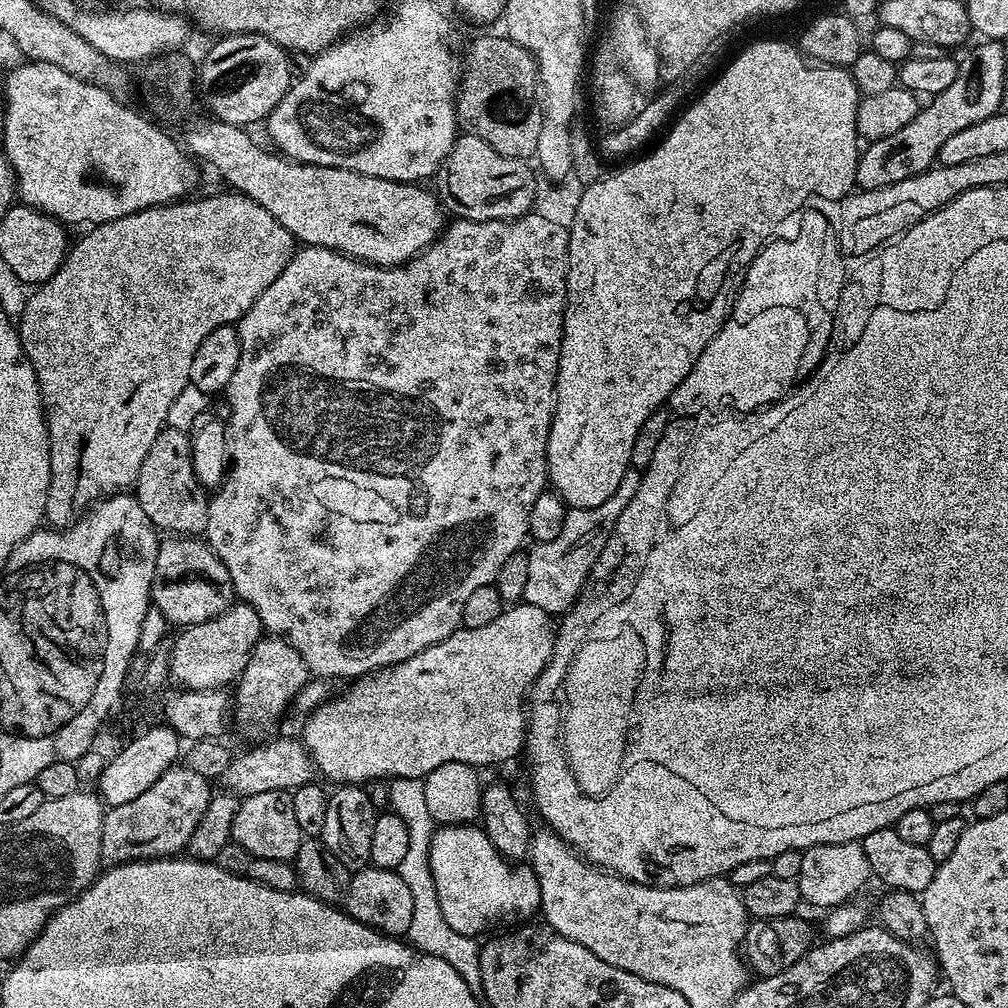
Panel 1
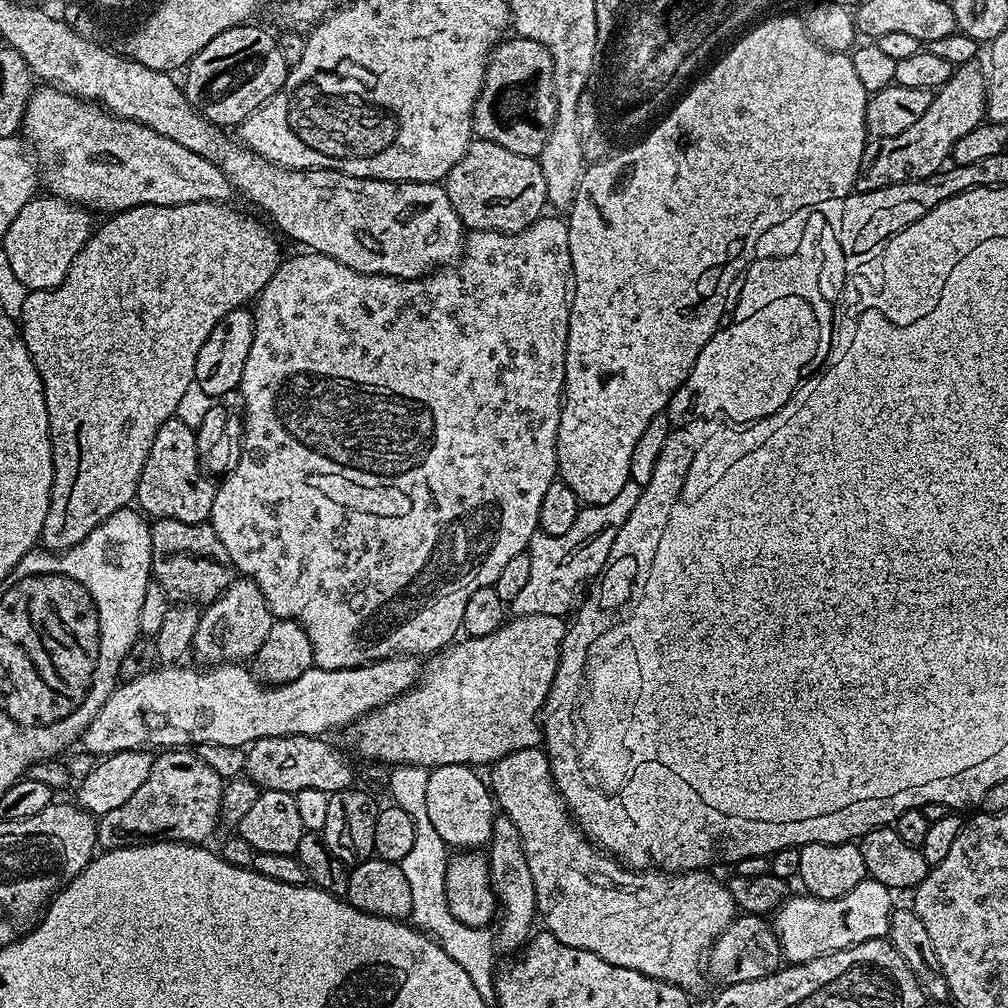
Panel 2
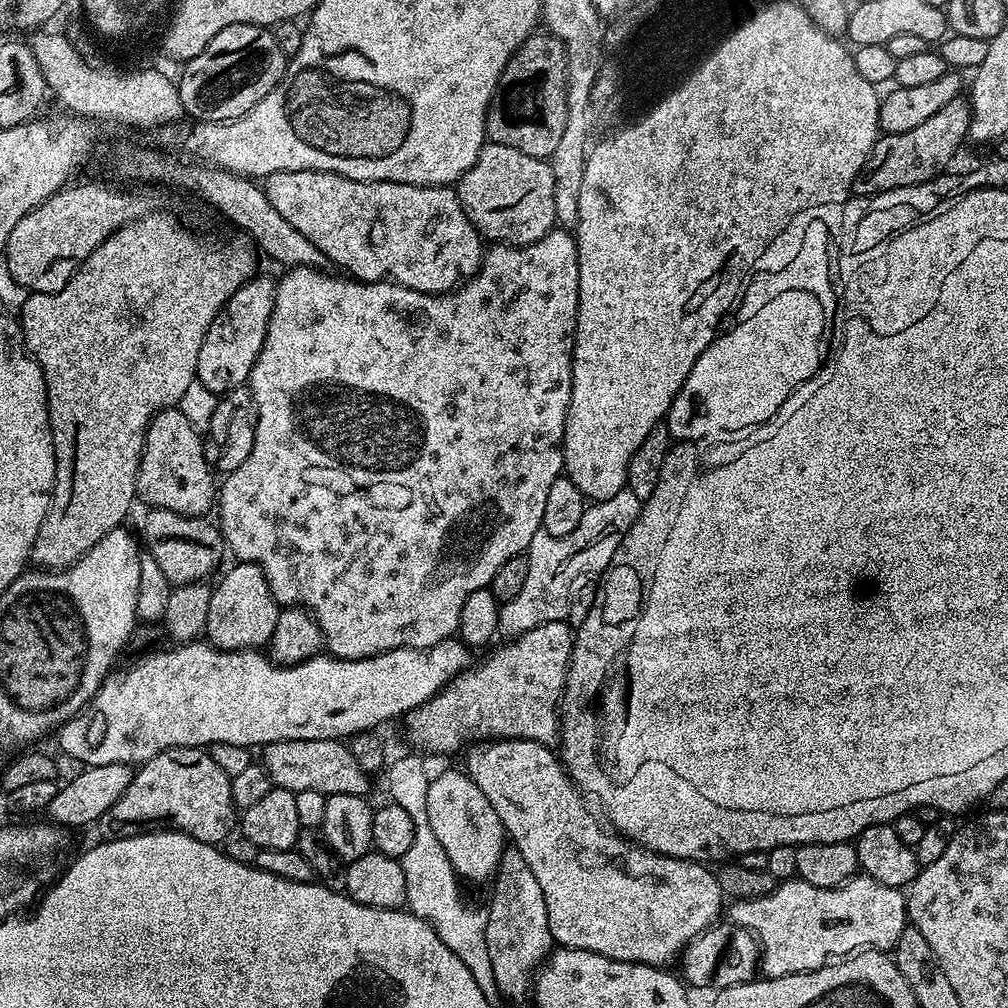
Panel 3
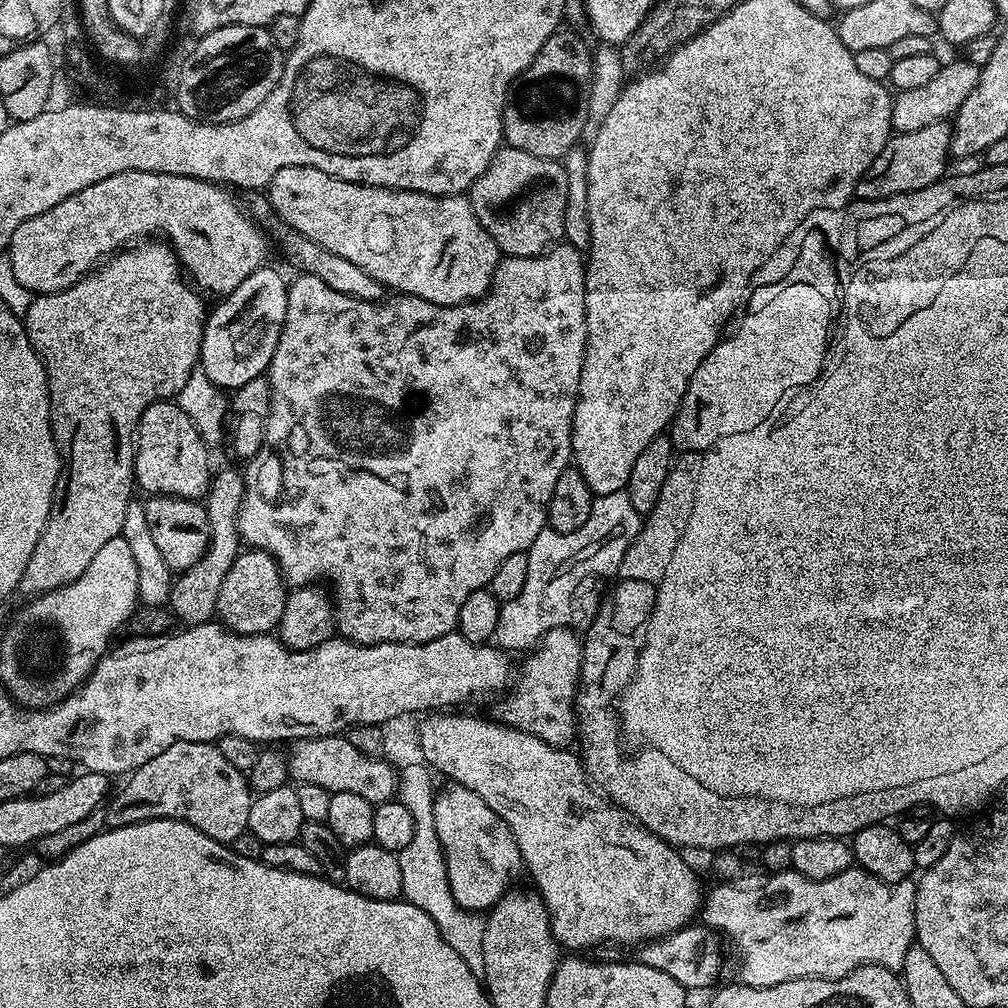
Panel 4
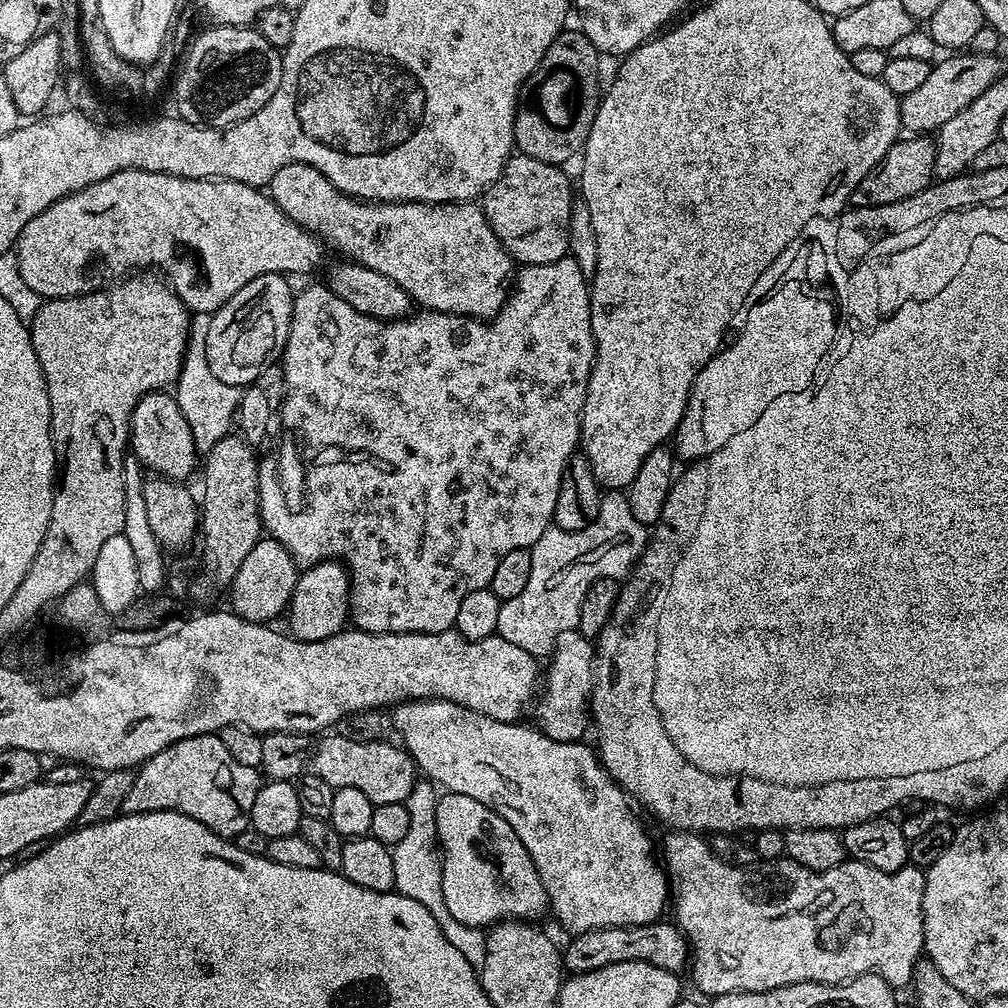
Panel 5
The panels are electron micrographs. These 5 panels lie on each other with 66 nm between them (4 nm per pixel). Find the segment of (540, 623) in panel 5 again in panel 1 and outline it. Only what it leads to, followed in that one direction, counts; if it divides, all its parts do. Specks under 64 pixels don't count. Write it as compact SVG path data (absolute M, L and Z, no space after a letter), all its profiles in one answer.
M628 467L622 474L622 482L618 482L618 490L602 502L602 506L593 508L574 508L566 514L566 522L562 524L562 534L545 544L533 543L528 557L530 571L524 591L523 603L539 606L553 614L563 614L575 603L576 597L583 593L591 575L594 562L600 561L602 550L608 542L608 535L618 522L618 514L626 510L630 498L640 485L641 469Z

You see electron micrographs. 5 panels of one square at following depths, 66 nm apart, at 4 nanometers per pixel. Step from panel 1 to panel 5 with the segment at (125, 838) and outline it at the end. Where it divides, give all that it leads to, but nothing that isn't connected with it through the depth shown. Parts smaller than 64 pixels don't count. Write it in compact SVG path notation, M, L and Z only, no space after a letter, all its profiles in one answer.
M207 732L201 736L182 738L170 746L166 746L166 750L154 754L154 758L139 765L138 771L132 779L130 794L126 794L123 811L125 813L177 812L186 814L190 818L202 822L210 830L214 830L214 834L225 838L234 838L251 825L254 798L258 794L261 783L262 776L257 769L242 766L242 762L237 762L230 755L230 750L226 750L219 734Z

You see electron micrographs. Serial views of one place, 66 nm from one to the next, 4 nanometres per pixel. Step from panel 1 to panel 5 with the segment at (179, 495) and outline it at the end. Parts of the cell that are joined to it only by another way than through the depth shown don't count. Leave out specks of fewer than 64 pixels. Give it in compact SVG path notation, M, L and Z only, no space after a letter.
M171 391L147 392L138 406L134 406L130 425L130 452L149 473L167 476L169 480L184 482L195 468L197 471L198 453L194 434L190 434L190 422L186 422L186 414L182 414Z

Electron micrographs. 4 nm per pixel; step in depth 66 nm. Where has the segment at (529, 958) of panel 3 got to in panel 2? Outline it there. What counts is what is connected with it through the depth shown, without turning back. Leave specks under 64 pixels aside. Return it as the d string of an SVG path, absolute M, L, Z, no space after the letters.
M500 814L493 819L492 839L487 845L486 857L492 889L496 893L498 901L500 929L495 929L494 940L499 947L501 944L506 951L515 953L517 950L523 949L533 935L532 919L537 919L538 913L536 910L536 895L534 894L534 878L530 878L530 866L526 862L526 850L522 850L522 838L518 838L518 829L514 827L514 822L510 822L508 816Z

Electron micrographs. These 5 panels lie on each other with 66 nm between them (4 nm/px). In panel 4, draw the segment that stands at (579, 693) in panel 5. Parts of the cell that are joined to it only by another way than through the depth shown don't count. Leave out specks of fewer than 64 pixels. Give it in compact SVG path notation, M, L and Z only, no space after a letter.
M565 626L546 633L534 651L523 657L524 665L521 668L519 665L518 675L510 691L503 697L503 723L509 728L534 734L534 738L542 738L542 742L555 748L571 749L578 740L576 691L580 688L584 645L581 637L576 637L572 630L571 627Z

